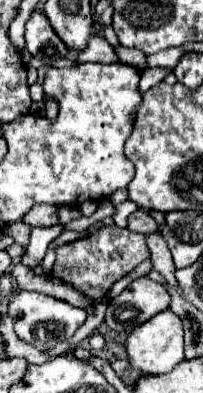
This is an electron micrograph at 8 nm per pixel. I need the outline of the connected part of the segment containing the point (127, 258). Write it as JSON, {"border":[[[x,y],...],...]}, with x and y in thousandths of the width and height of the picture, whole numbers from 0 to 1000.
{"border":[[[532,573],[532,578],[493,578],[473,593],[453,593],[424,608],[384,608],[305,628],[276,628],[276,669],[256,700],[355,720],[394,746],[473,766],[522,756],[542,730],[581,710],[631,700],[709,659],[729,659],[729,628],[709,598],[660,593],[640,583],[591,583],[581,573]]]}

